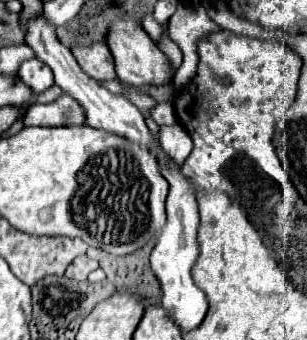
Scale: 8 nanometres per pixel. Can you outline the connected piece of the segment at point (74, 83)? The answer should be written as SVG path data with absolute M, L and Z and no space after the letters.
M42 16L28 20L26 24L26 44L34 50L36 58L42 60L46 66L50 66L50 70L54 72L56 84L62 88L62 92L66 92L68 96L72 96L86 114L86 124L92 128L100 128L106 132L114 132L118 136L124 136L136 144L146 146L148 150L152 150L152 140L150 140L150 130L144 122L144 116L140 114L140 110L126 98L126 96L116 96L112 92L108 92L106 88L102 88L100 84L96 84L96 80L92 80L76 62L74 54L62 46L56 38L56 30L46 28L46 24L42 24Z

